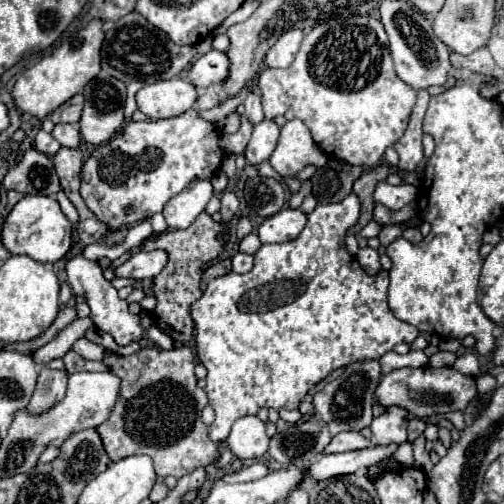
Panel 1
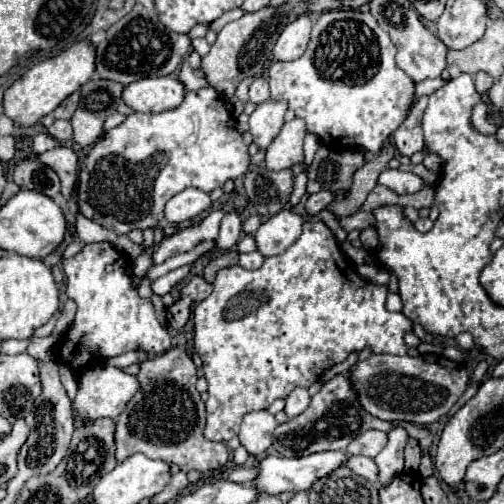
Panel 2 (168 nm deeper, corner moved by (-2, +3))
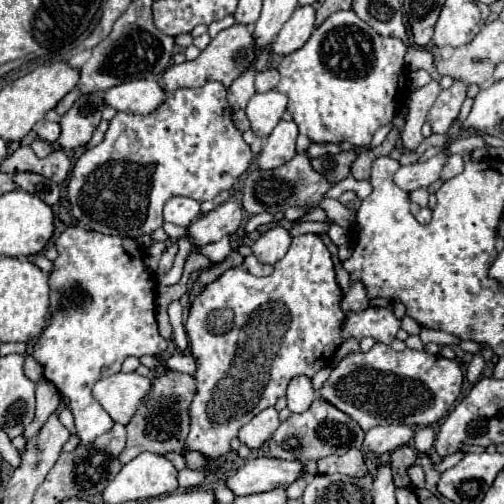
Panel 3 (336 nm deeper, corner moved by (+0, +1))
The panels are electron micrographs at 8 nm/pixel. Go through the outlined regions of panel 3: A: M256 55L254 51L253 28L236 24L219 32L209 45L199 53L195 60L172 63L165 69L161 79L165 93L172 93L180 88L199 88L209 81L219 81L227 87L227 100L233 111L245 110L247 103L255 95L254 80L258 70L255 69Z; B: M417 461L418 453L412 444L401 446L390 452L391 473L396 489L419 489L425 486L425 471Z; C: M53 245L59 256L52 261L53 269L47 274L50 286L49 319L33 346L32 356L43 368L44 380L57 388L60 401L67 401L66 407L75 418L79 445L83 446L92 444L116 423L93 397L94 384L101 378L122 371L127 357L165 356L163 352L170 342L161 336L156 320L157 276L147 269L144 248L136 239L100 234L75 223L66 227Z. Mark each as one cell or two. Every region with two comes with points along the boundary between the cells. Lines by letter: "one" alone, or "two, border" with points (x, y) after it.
A: two, border (255, 59), (241, 74), (227, 88)
B: two, border (417, 462), (413, 463), (406, 470), (411, 487)
C: one

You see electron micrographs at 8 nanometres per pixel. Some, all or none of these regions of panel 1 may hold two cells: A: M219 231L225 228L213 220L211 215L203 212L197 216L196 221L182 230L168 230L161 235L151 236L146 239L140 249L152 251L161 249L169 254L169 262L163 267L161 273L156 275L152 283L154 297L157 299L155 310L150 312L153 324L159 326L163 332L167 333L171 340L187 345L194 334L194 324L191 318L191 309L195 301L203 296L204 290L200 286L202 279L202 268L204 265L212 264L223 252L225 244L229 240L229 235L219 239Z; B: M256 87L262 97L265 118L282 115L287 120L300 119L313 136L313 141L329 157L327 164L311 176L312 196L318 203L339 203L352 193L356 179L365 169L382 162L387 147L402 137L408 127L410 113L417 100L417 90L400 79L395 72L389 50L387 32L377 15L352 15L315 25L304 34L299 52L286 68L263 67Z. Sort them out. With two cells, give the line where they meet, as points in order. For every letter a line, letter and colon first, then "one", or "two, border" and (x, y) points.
A: one
B: two, border (329, 157), (360, 165), (364, 169)

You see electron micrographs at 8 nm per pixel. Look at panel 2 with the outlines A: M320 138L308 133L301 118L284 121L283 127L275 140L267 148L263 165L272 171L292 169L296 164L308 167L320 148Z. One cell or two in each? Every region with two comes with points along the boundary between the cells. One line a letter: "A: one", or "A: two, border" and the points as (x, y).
A: two, border (307, 132), (303, 138), (302, 165)

